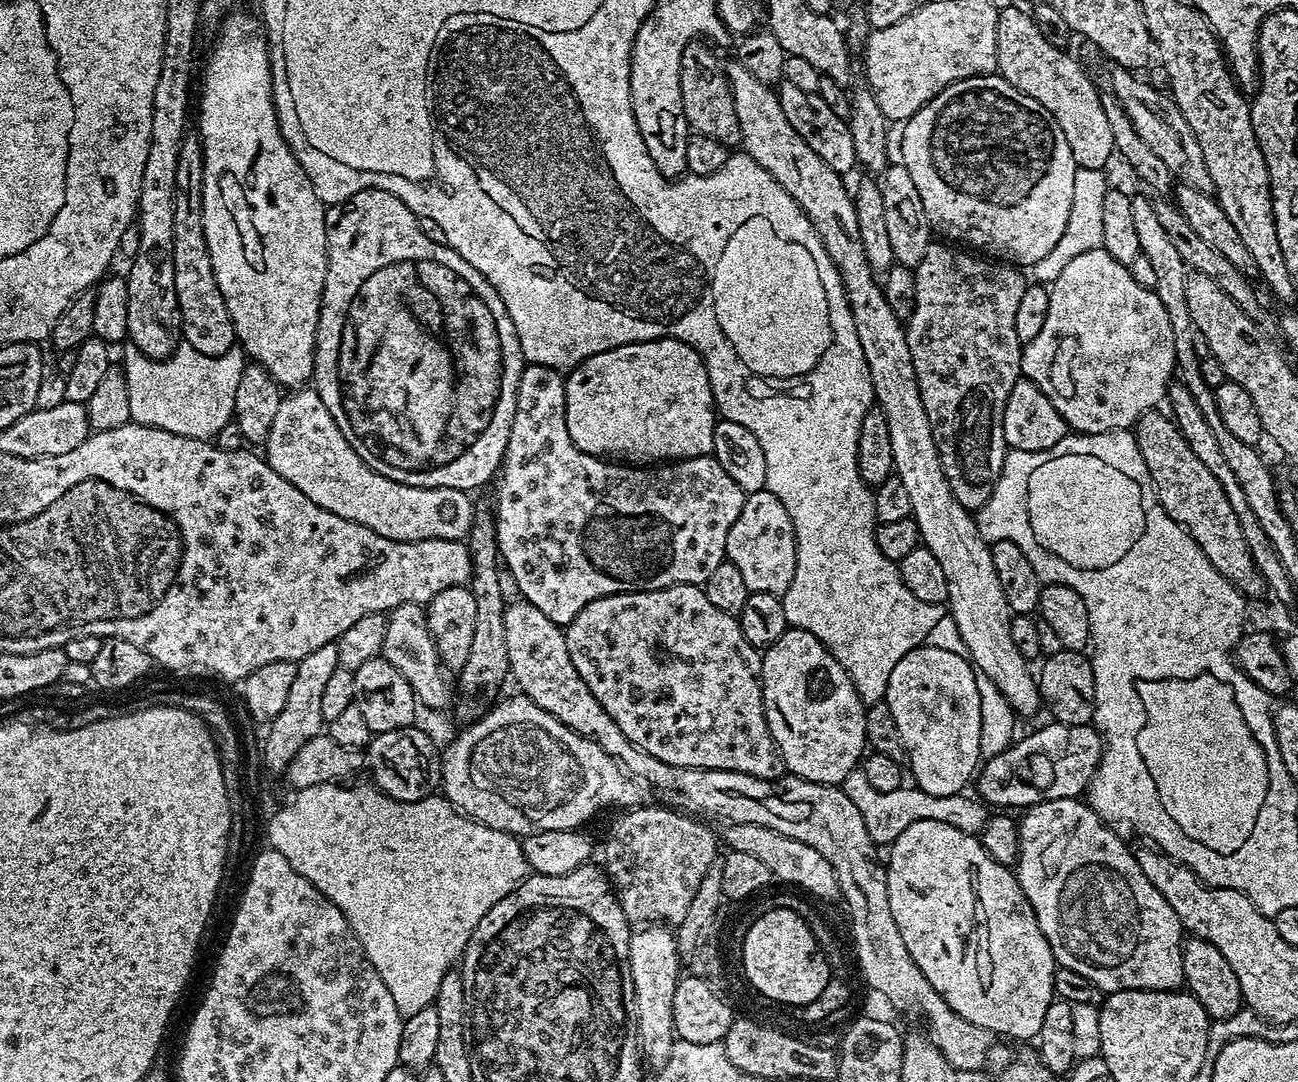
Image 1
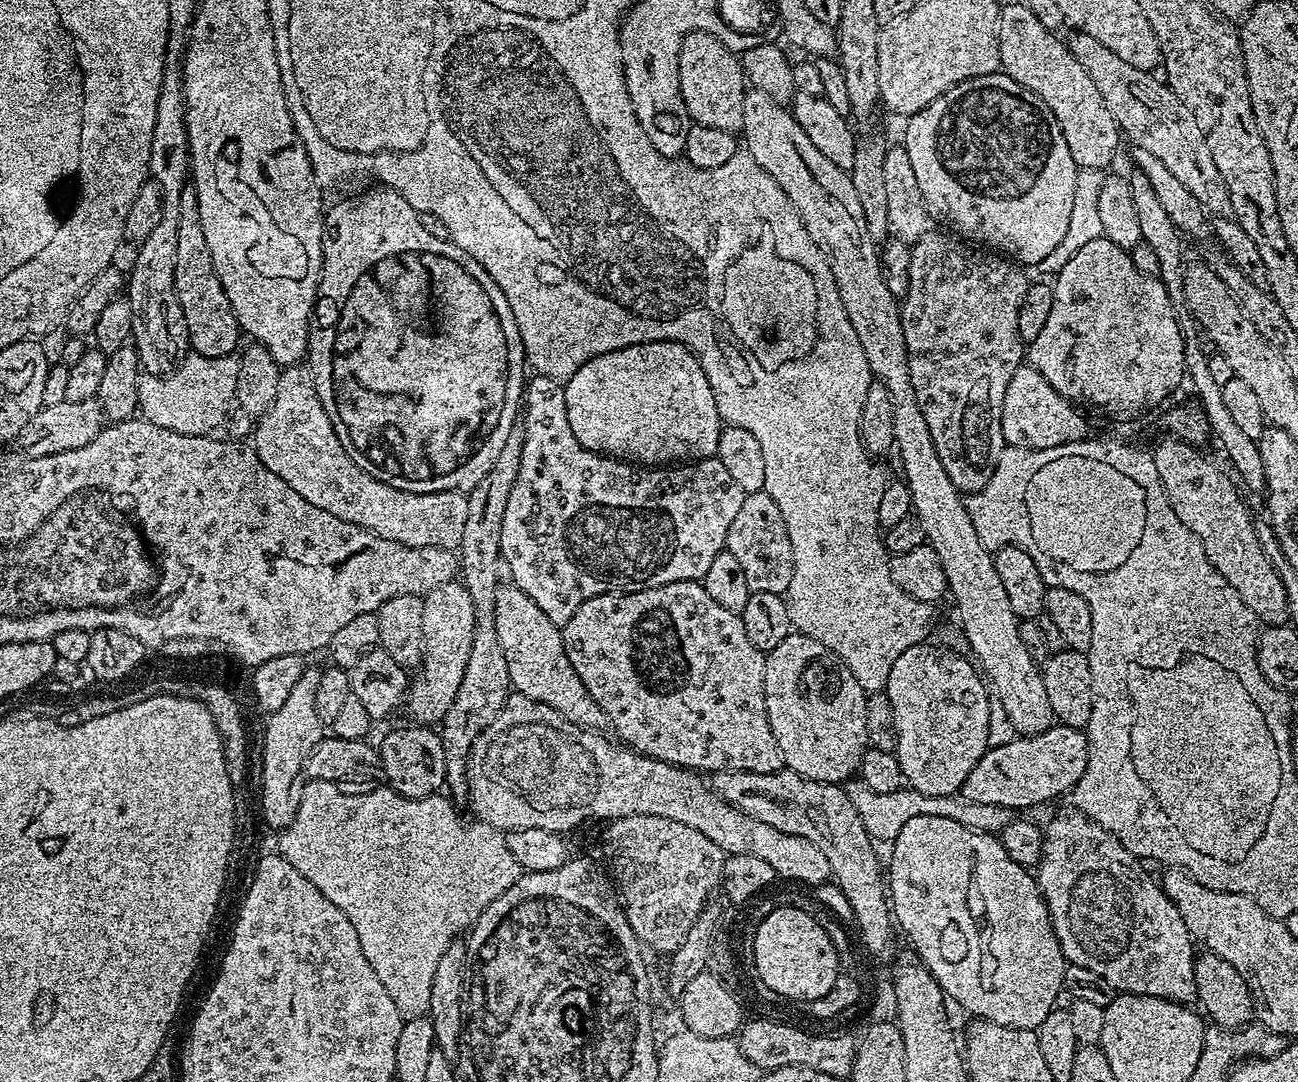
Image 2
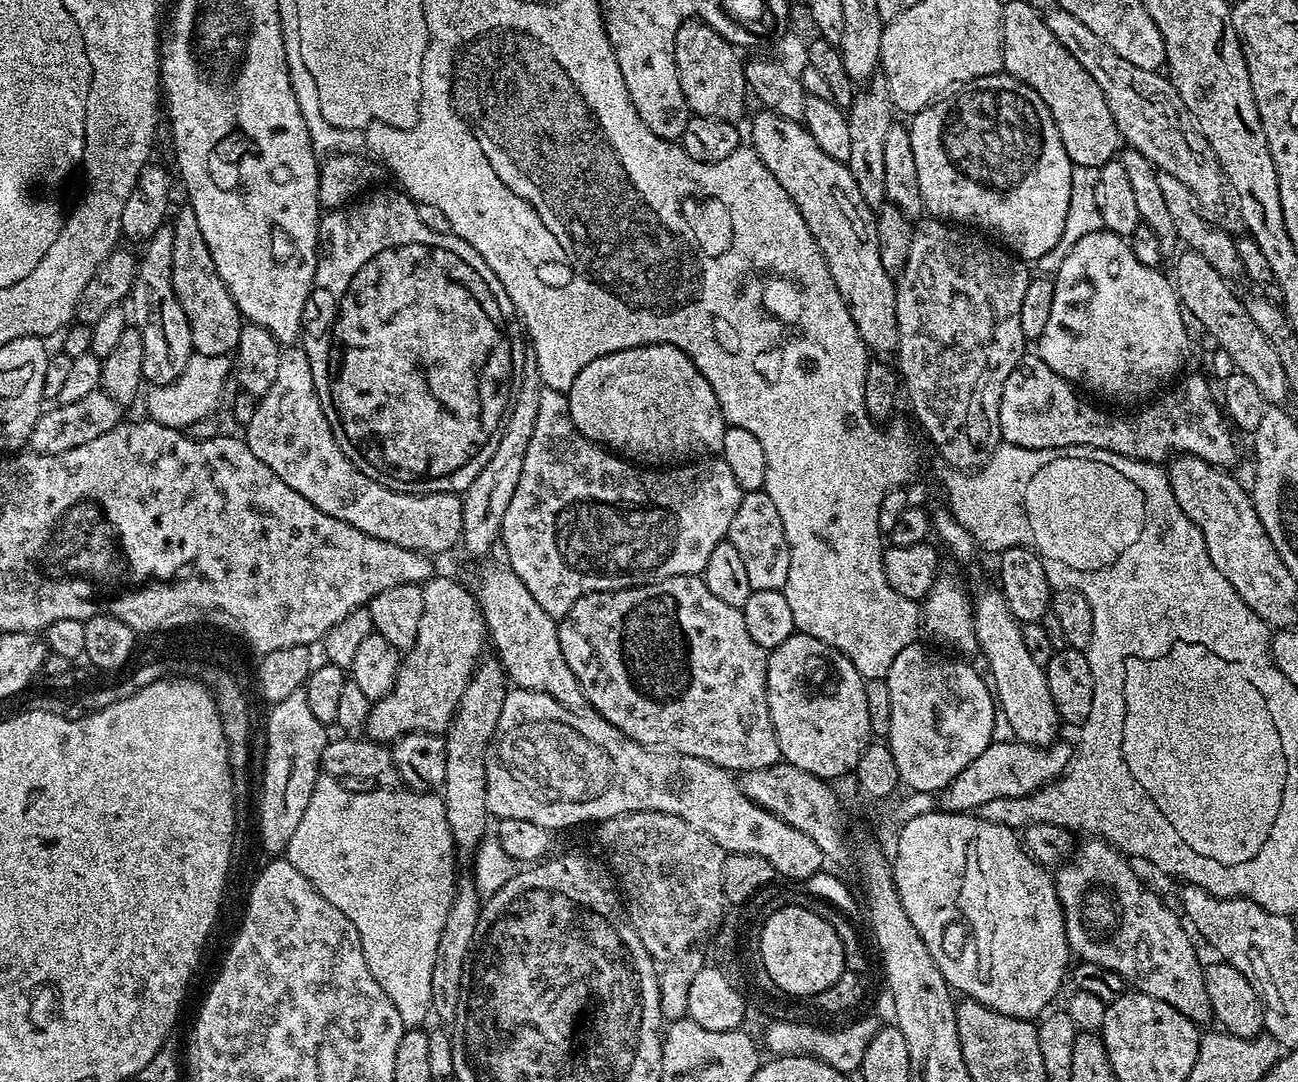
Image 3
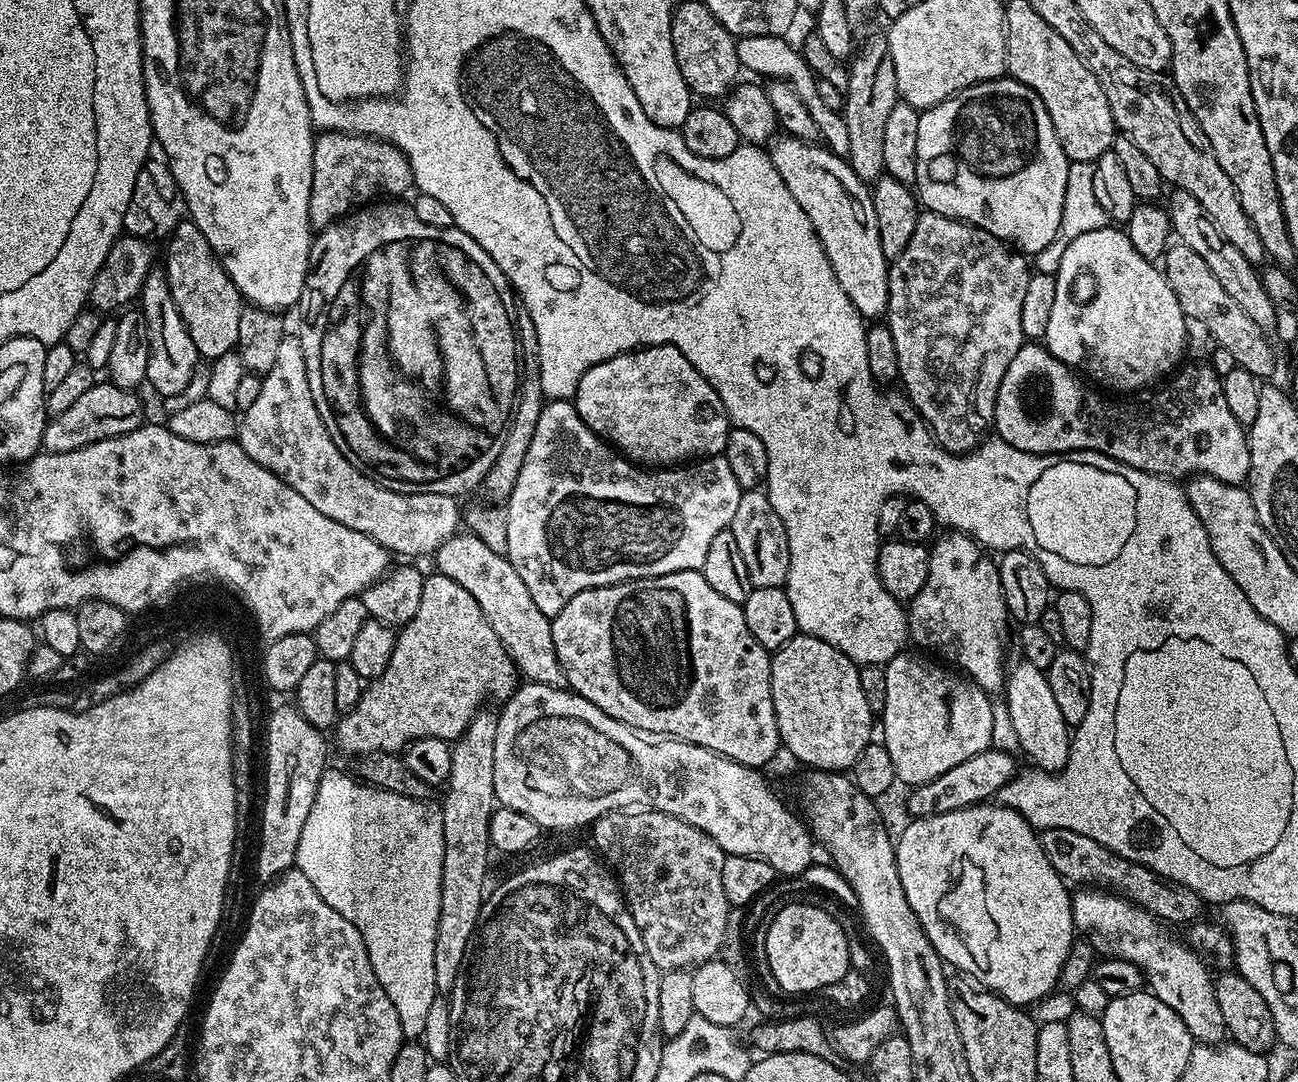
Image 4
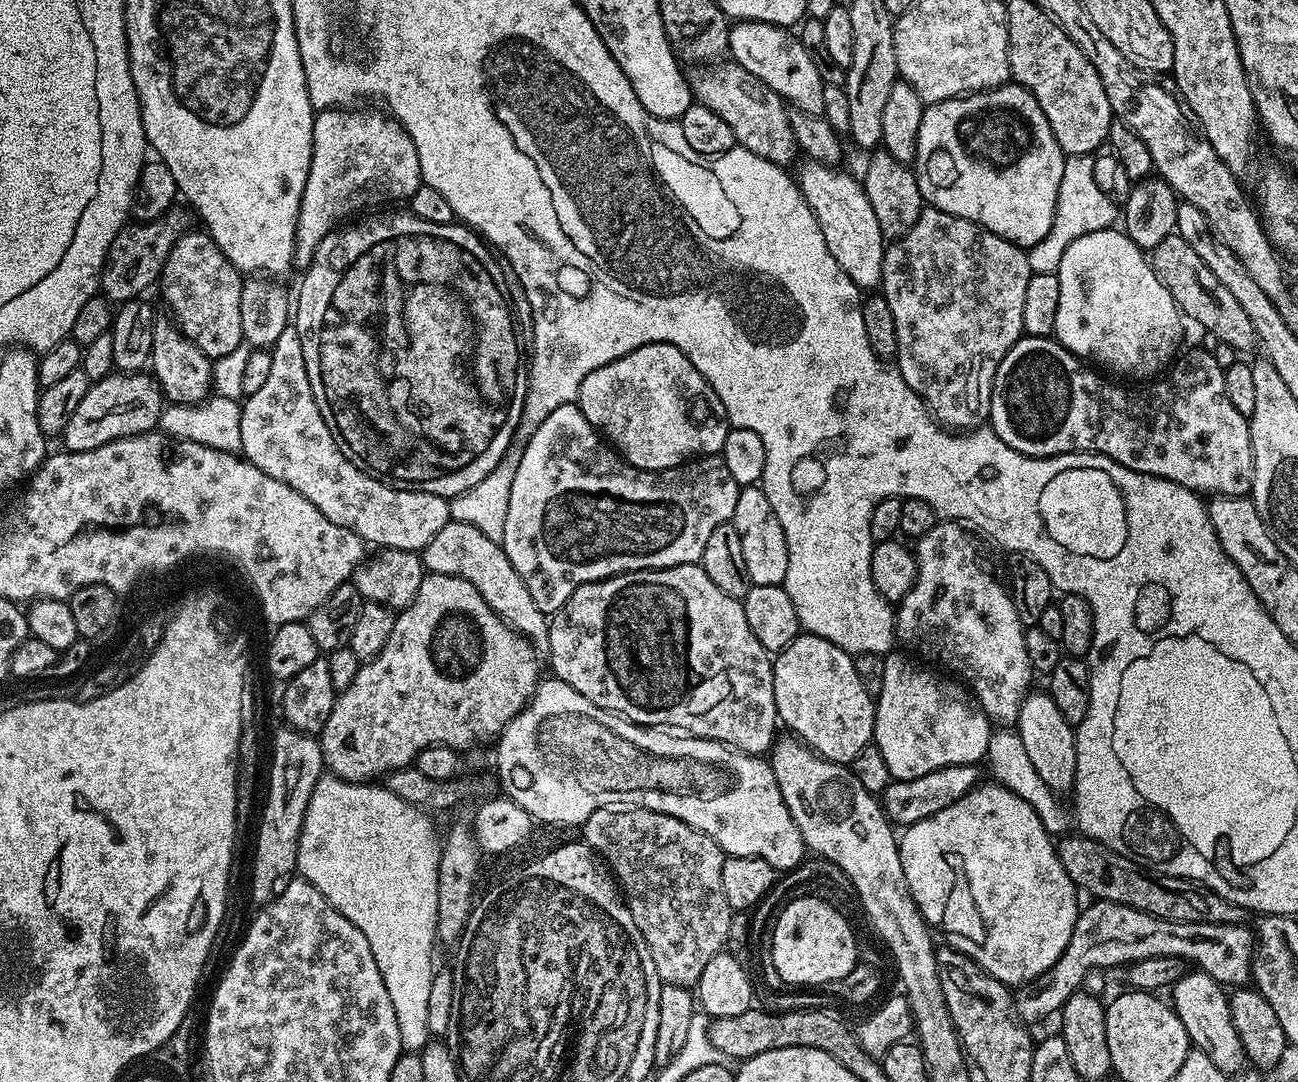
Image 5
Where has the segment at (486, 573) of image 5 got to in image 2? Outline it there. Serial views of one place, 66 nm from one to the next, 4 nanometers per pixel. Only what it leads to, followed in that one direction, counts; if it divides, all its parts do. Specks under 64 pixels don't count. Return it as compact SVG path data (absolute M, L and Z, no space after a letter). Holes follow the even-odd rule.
M501 586L494 602L494 627L498 630L502 654L506 654L512 688L519 695L542 702L550 706L550 710L558 710L562 718L574 722L579 728L604 730L609 727L602 706L590 698L590 690L582 686L578 670L574 670L574 666L570 666L570 658L566 658L561 629L550 622L542 610L538 610L538 602L534 602L534 598L518 587Z

